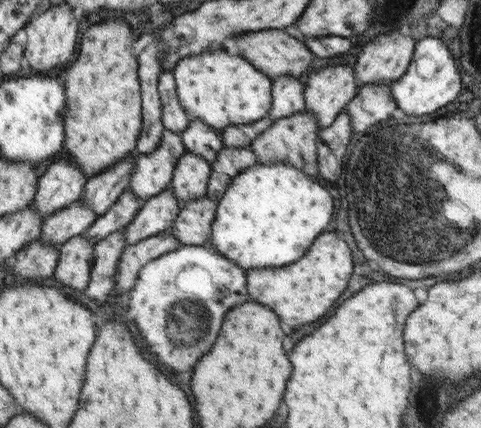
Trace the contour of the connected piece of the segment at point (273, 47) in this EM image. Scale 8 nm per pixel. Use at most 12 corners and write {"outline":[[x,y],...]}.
{"outline":[[281,29],[238,35],[231,48],[270,78],[299,78],[312,50]]}

